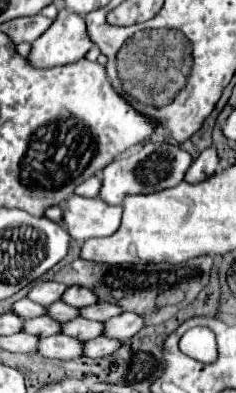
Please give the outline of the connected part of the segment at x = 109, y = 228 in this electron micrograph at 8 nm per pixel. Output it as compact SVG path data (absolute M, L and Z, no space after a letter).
M74 194L72 198L68 198L64 208L64 224L68 226L68 234L78 242L114 234L116 228L120 228L120 220L122 220L122 206L110 206L102 198L84 198Z

